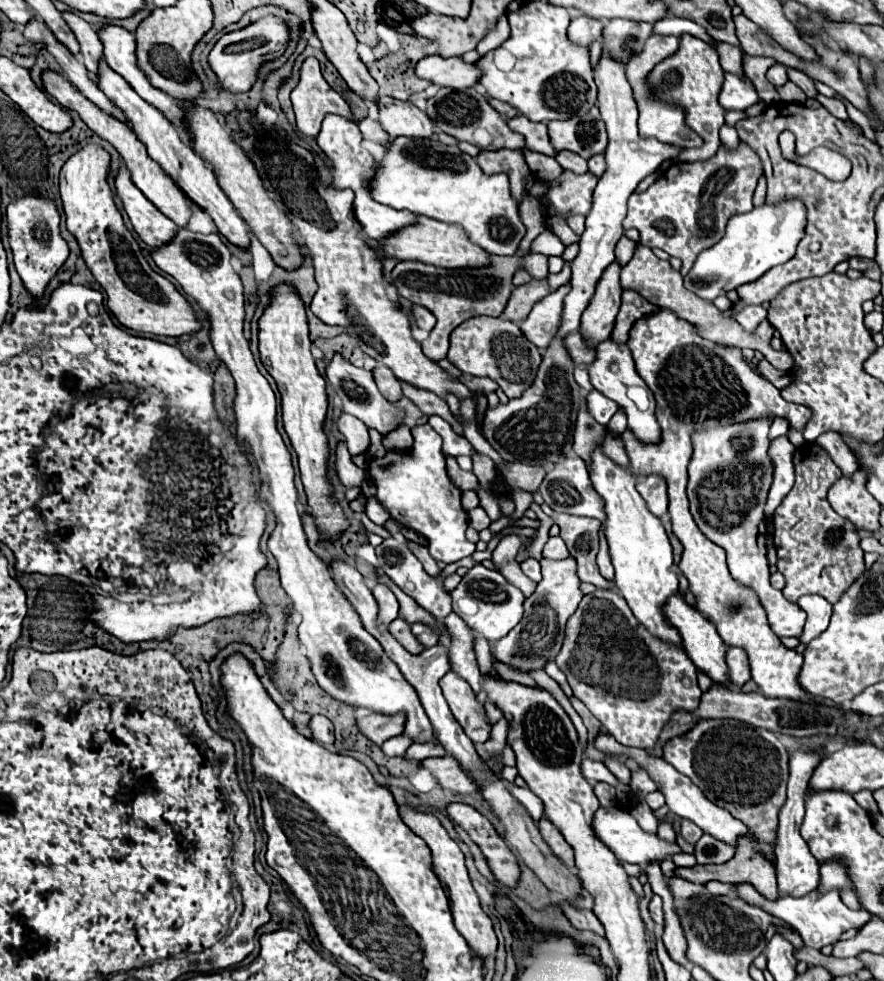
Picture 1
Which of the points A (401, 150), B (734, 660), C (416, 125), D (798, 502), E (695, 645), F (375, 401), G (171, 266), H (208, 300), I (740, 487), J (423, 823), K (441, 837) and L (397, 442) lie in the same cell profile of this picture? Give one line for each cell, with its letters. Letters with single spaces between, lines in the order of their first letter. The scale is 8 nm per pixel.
A
B
C
D
E
F
G H
I
J K
L

